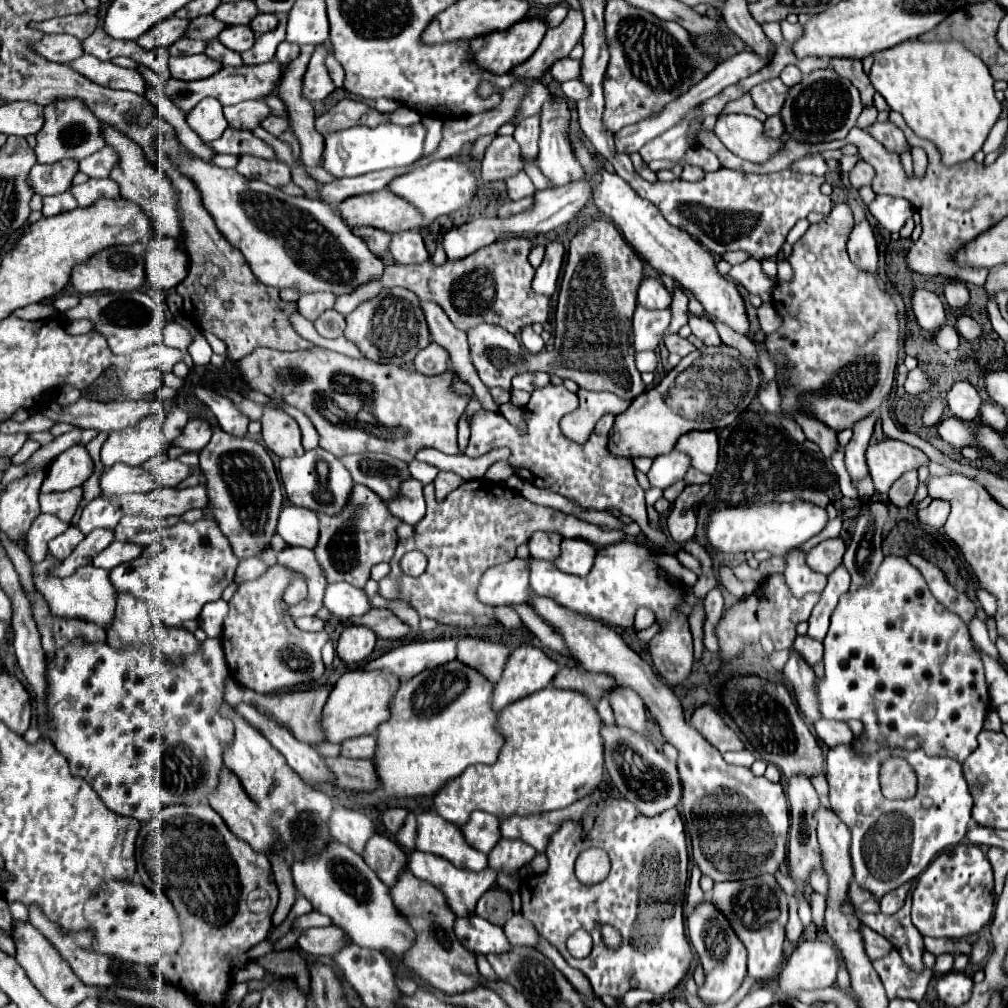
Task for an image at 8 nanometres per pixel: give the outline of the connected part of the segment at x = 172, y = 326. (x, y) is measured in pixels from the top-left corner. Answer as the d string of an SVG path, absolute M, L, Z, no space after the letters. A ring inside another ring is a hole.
M172 321L172 323L168 323L168 325L164 327L164 343L166 343L168 347L186 349L186 347L190 345L190 341L192 341L190 333L188 333L184 327L176 325L174 321Z

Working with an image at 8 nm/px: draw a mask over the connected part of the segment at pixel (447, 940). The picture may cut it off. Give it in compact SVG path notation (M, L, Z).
M402 869L398 881L390 887L390 897L398 913L416 931L416 943L400 957L400 963L406 967L406 971L444 995L456 995L478 985L472 983L472 975L478 975L474 953L456 943L456 935L452 935L452 919L456 915L444 903L444 895L440 895L434 885L420 881L408 869Z

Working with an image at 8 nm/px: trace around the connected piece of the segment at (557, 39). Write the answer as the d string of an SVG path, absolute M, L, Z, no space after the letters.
M570 9L566 19L558 25L548 29L544 41L536 49L536 53L520 63L520 67L514 67L516 75L532 75L532 79L538 79L548 67L562 57L568 57L578 39L584 33L584 15L580 9Z

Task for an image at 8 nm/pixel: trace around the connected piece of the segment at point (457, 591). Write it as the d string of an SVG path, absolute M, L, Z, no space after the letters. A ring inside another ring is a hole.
M476 479L466 481L452 491L442 503L434 499L434 485L424 487L428 511L422 521L414 525L414 535L398 539L396 553L390 561L390 573L378 583L378 595L384 599L400 599L418 611L420 617L434 619L438 623L454 627L472 627L494 623L492 607L482 605L476 599L476 583L480 575L498 563L514 559L516 547L528 541L534 531L556 531L564 537L586 539L592 545L612 545L626 539L622 531L604 531L598 525L566 515L558 509L530 503L512 489L502 489L498 483ZM418 549L428 557L428 567L420 577L408 577L400 571L400 557L406 551Z

